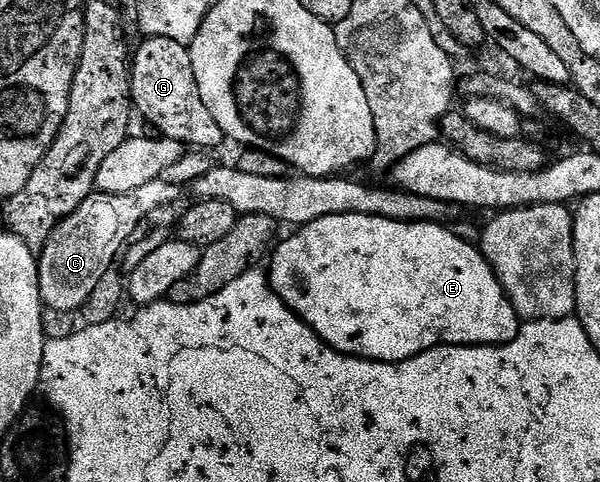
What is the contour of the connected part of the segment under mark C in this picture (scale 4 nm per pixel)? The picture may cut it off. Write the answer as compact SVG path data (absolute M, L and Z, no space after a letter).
M160 179L153 183L145 183L145 187L137 187L137 191L96 191L87 197L85 203L81 203L81 207L77 207L77 211L73 211L73 215L65 218L51 233L51 238L44 243L38 254L39 290L44 306L48 310L56 309L59 313L82 310L89 295L98 293L99 286L104 284L106 277L103 276L110 271L111 264L118 257L120 260L129 242L140 232L139 224L150 213L157 212L162 205L173 204L179 193L180 186L170 185Z

